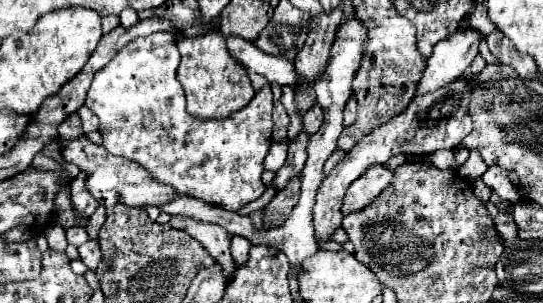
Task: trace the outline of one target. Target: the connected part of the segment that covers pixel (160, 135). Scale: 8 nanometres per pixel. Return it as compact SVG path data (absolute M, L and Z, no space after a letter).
M158 31L148 37L138 37L122 47L114 59L96 71L92 87L86 97L86 107L98 115L100 133L106 137L106 149L112 155L126 157L144 165L158 181L172 185L178 193L198 197L210 205L224 207L228 211L238 211L246 203L258 199L264 193L262 185L262 161L270 147L272 133L272 91L264 85L254 99L234 115L226 119L202 121L186 113L184 91L176 79L176 69L180 63L180 53L176 47L174 33Z

